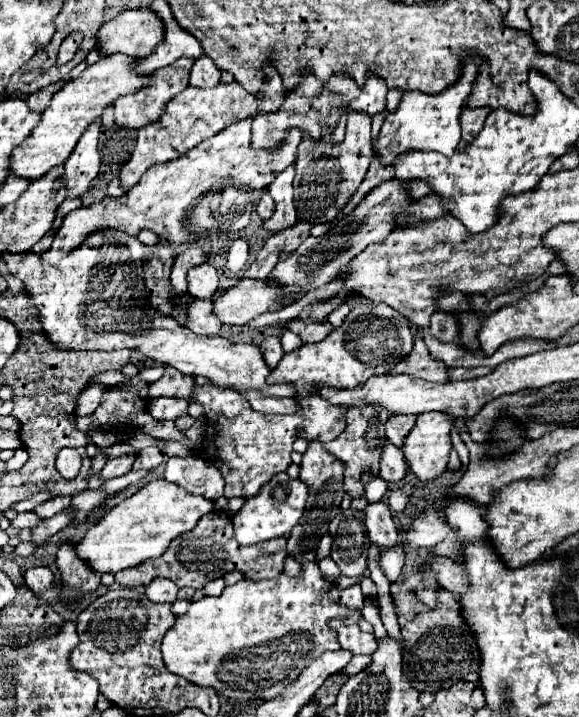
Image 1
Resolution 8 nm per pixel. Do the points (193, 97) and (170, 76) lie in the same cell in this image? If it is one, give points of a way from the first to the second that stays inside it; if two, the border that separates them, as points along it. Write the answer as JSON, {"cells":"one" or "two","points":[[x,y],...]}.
{"cells":"two","points":[[135,133],[144,126],[158,123],[164,115],[170,100],[173,100],[189,85]]}

